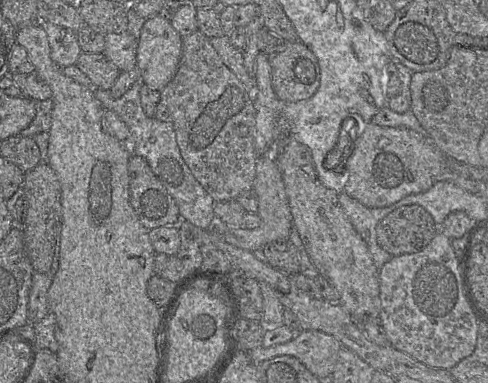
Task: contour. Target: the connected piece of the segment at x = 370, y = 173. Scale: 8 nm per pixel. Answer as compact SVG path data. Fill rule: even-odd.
M372 122L354 140L354 150L348 160L349 179L344 192L369 208L391 206L402 198L426 192L442 174L451 172L447 168L447 157L431 141L405 128L383 127Z

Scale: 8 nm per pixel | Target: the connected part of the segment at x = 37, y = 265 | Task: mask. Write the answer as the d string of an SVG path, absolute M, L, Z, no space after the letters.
M39 163L26 172L22 191L28 201L28 211L23 224L23 237L26 253L34 272L50 274L55 237L59 224L62 224L61 184L49 164Z

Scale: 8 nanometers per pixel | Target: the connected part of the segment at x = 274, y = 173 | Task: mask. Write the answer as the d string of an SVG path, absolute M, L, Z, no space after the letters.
M260 155L256 162L256 172L253 183L253 190L258 199L257 213L261 218L261 224L255 229L245 229L242 227L232 228L228 225L221 225L216 221L212 229L217 229L223 239L237 247L248 251L262 249L267 243L274 241L287 241L293 228L293 218L289 206L289 201L285 192L285 186L280 169L276 160L270 155Z

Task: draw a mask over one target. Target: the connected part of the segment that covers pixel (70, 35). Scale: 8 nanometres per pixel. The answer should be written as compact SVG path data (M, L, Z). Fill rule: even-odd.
M50 22L40 24L48 36L52 60L61 68L75 65L82 53L76 32Z

